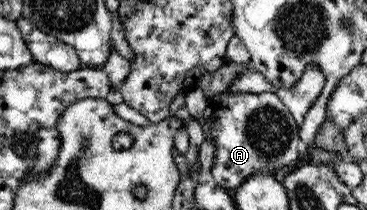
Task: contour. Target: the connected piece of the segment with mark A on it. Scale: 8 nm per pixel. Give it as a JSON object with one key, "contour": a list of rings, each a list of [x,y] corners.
{"contour":[[[223,92],[208,101],[209,110],[198,119],[203,129],[204,138],[212,140],[217,149],[215,164],[212,169],[214,179],[223,187],[232,192],[248,176],[261,171],[265,175],[280,178],[285,172],[295,169],[304,159],[300,137],[300,127],[293,118],[287,106],[276,99],[273,93],[267,95],[234,94]]]}

